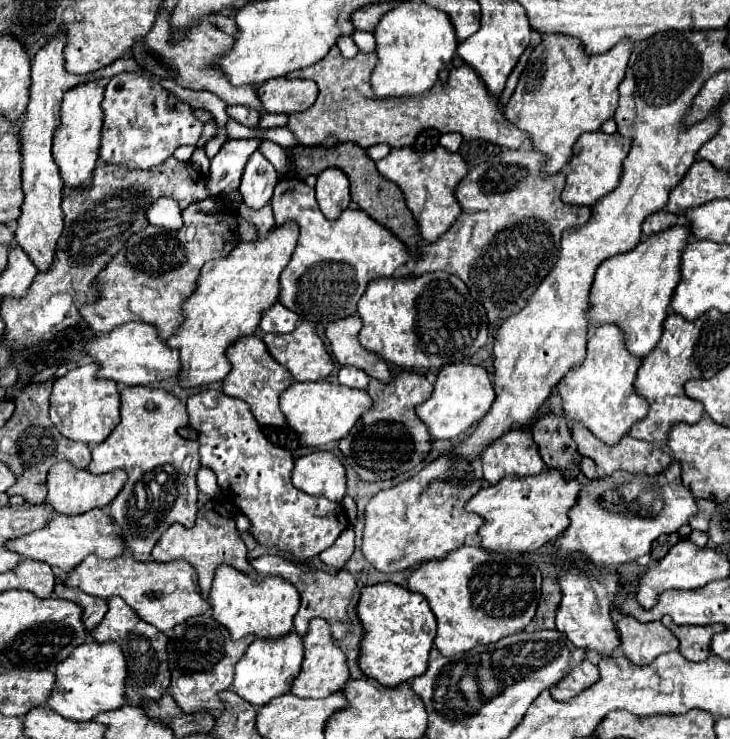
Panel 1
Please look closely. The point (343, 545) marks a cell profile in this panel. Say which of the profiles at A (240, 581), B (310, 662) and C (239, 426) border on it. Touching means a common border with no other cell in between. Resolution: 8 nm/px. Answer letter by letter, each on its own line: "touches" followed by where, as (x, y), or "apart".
A: apart
B: apart
C: touches (334, 540)

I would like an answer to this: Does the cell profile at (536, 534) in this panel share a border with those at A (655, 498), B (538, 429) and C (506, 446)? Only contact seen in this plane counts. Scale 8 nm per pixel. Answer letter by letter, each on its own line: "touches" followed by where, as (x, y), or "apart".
A: touches (570, 510)
B: touches (563, 472)
C: touches (518, 475)

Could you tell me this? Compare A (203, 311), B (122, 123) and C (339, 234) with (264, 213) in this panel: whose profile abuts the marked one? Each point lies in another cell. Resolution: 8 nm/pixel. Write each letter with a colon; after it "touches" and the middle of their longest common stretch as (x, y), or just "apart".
A: touches (265, 234)
B: apart
C: touches (273, 214)

